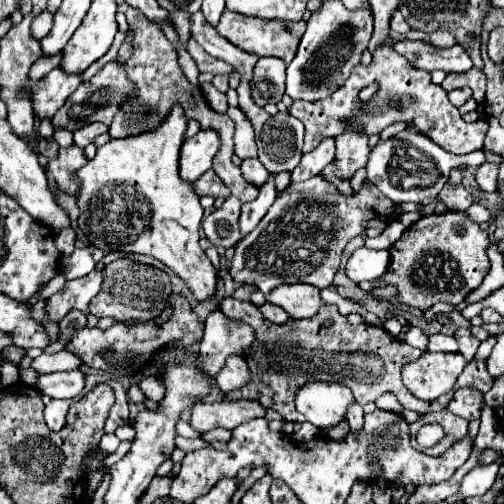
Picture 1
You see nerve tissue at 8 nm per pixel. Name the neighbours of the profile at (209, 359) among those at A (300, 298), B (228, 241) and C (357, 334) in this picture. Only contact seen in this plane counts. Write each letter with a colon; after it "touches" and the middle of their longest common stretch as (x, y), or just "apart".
A: apart
B: apart
C: touches (241, 323)

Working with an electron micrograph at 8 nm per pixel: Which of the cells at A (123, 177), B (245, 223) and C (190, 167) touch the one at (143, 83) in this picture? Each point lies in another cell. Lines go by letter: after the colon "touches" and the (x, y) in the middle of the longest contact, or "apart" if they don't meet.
A: touches (158, 125)
B: touches (252, 199)
C: touches (219, 139)

